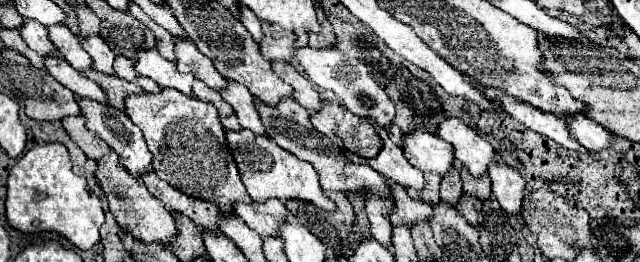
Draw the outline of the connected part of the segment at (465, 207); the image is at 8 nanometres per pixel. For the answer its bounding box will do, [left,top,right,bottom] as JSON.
[456,192,482,226]

